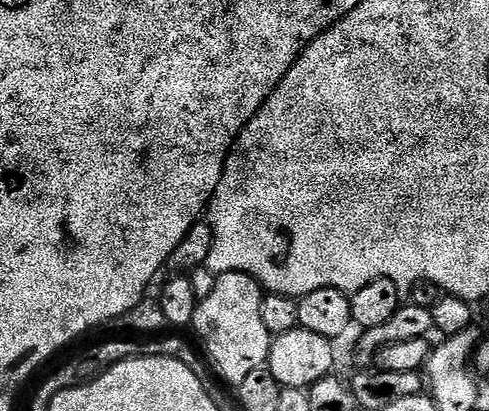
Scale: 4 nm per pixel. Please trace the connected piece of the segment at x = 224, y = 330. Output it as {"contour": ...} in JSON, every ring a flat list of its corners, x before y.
{"contour":[[221,272,216,275,209,296,196,303,193,332,199,335,204,348,202,351,213,372,231,386,245,382,253,370,264,367,271,353,273,338,269,330,265,330,265,321,261,318,264,295,263,285,258,284,249,274]]}

